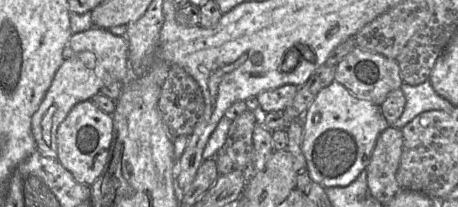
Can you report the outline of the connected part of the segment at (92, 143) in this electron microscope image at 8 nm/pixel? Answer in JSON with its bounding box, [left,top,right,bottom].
[56,100,113,186]

